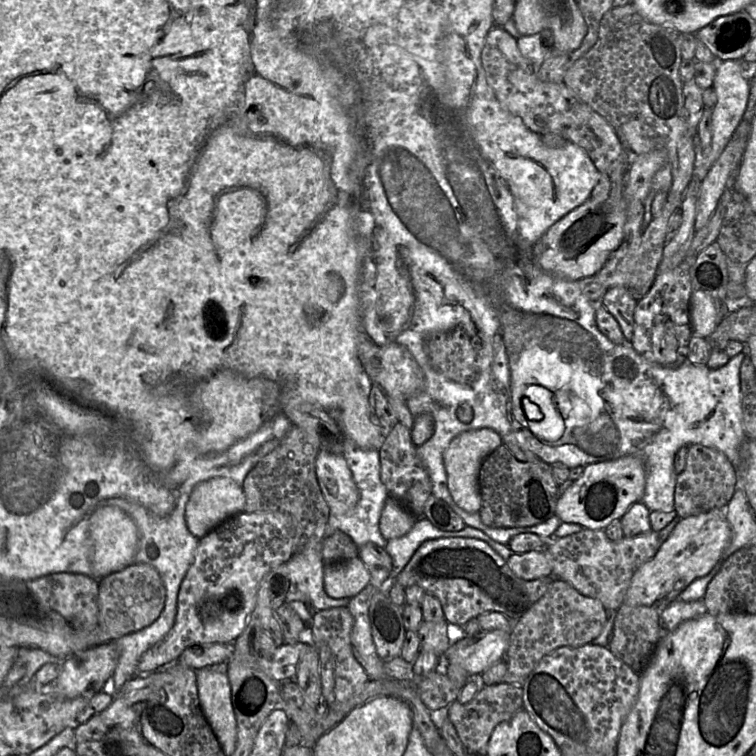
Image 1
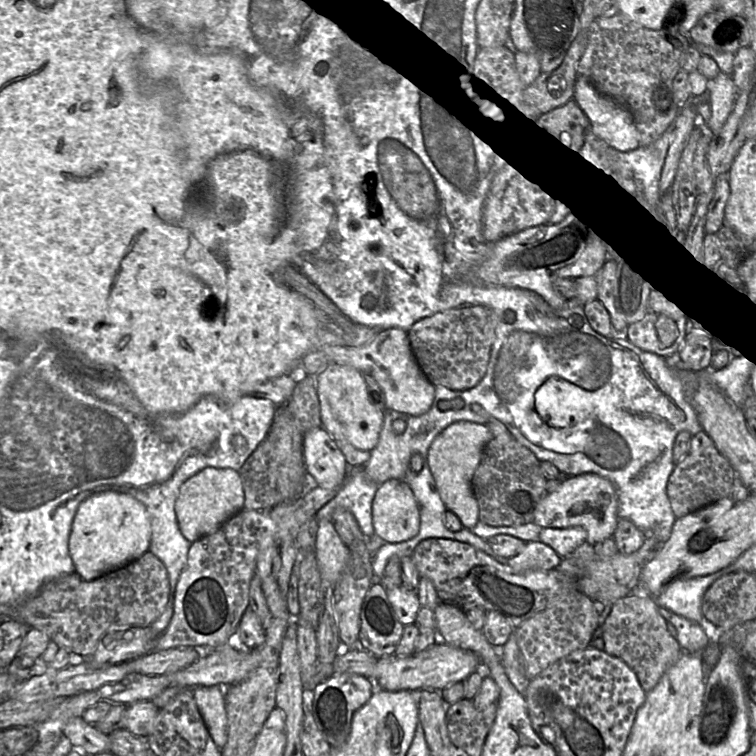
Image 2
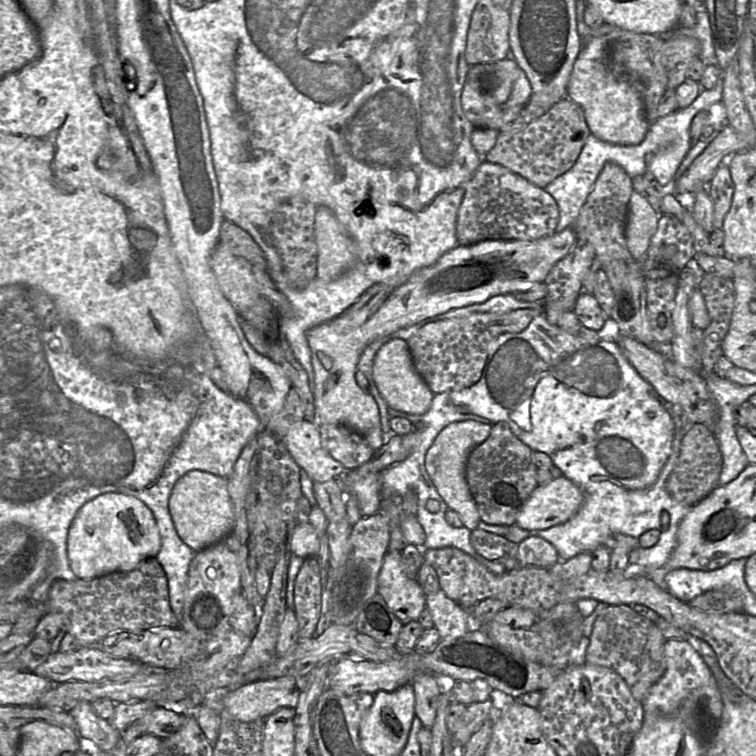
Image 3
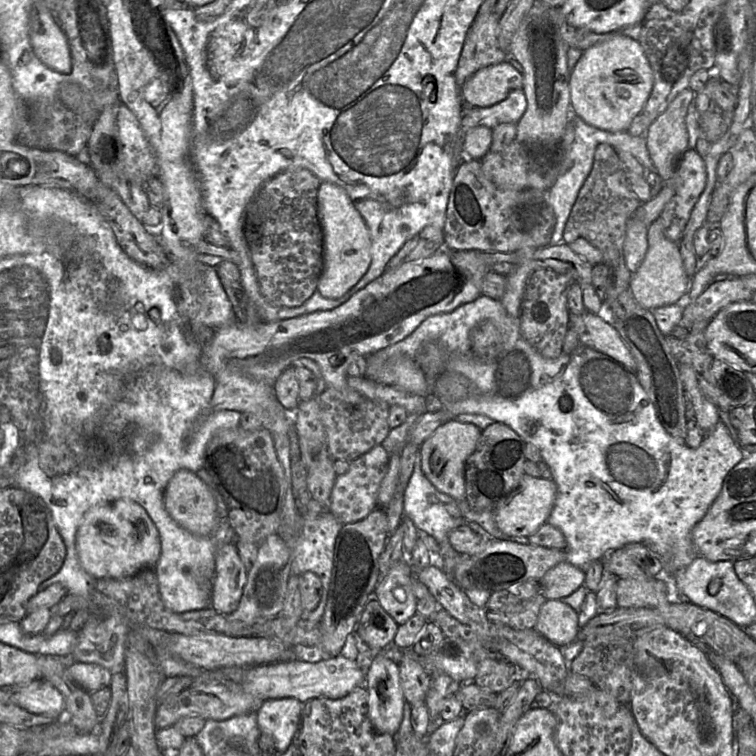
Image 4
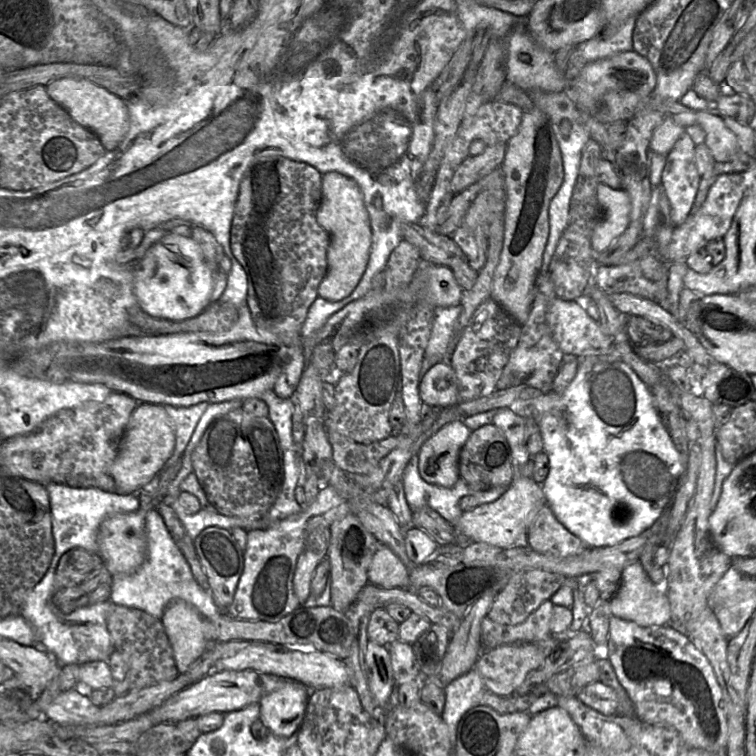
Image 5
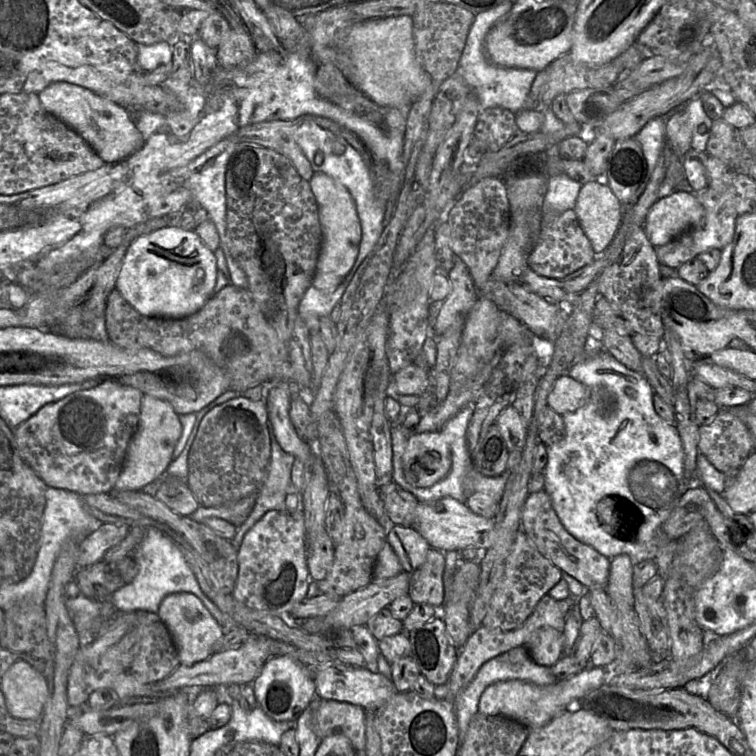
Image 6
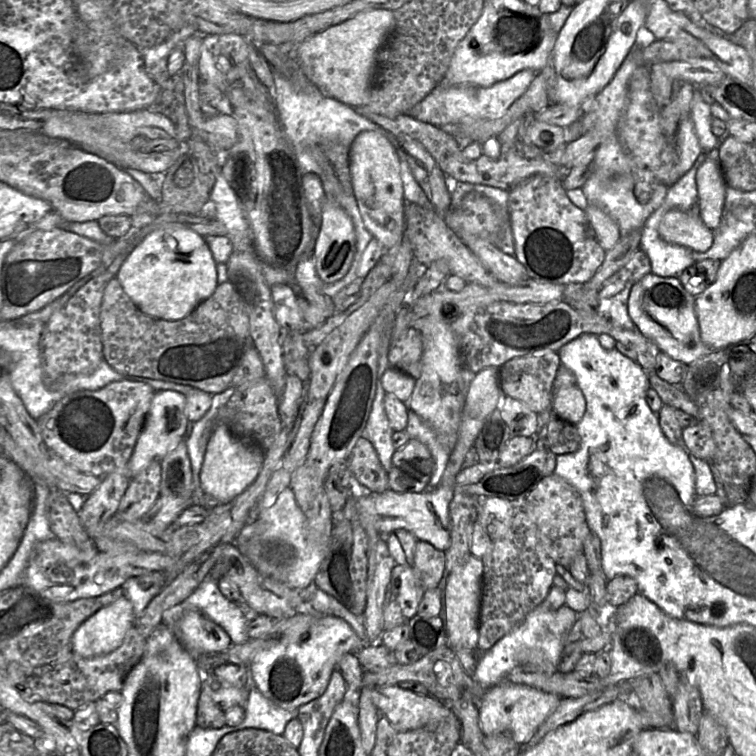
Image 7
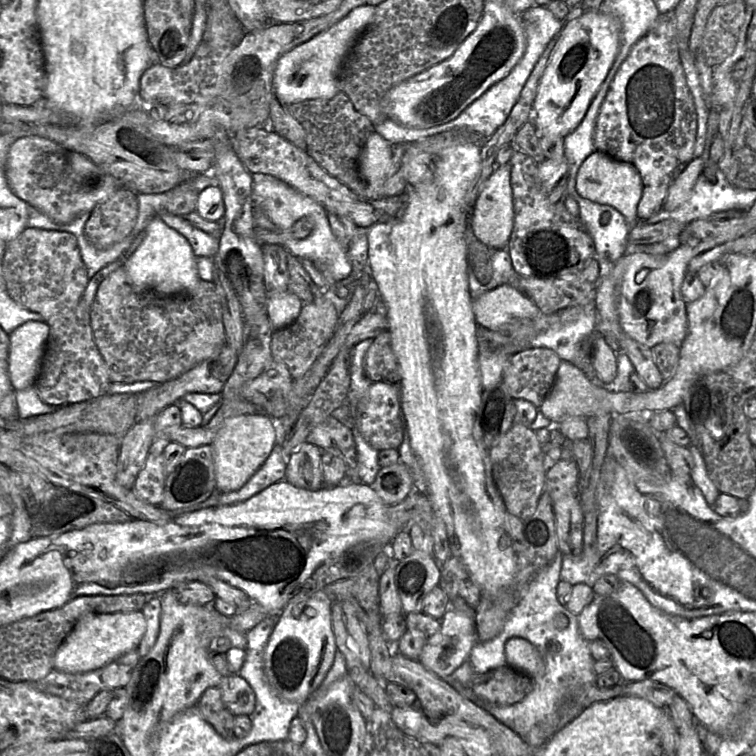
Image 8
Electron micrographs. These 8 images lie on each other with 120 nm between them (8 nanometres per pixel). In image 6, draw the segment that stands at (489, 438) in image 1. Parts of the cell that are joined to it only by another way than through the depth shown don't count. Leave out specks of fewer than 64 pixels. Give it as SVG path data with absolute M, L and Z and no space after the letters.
M414 431L407 439L402 456L406 481L414 487L427 488L445 478L451 470L449 444L438 431Z

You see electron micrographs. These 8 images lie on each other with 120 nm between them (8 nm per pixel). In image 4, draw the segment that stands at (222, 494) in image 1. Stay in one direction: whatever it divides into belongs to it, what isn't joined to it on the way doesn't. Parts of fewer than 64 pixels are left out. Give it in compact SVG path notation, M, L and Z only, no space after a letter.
M186 469L178 470L169 481L164 506L177 524L199 536L211 535L219 523L210 488Z

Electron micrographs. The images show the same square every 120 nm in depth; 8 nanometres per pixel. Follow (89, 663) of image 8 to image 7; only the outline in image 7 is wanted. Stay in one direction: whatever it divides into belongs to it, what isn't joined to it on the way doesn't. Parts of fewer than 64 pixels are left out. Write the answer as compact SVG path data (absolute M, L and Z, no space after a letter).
M126 597L99 609L88 617L74 632L72 653L81 657L108 654L118 648L136 615Z

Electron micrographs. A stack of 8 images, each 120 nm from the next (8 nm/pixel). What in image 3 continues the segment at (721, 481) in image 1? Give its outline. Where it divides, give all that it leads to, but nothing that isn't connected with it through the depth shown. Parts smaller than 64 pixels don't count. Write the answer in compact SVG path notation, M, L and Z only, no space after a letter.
M695 423L684 434L678 462L666 481L666 490L676 501L695 506L719 486L723 457L713 431L704 424Z

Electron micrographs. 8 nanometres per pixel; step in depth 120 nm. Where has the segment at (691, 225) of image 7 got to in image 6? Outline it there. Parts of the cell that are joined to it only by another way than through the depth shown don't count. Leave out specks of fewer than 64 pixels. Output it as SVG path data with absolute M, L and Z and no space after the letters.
M673 192L658 199L644 223L653 247L663 246L687 230L703 226L705 210L693 192Z

